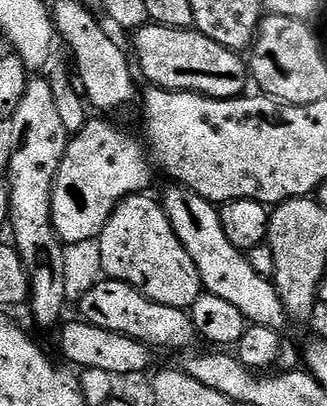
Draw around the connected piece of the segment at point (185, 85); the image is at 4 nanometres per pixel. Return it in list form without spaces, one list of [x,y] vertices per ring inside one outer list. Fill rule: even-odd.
[[[149,25],[135,32],[138,71],[153,87],[167,91],[189,91],[208,99],[238,99],[250,87],[250,67],[237,52],[210,41],[202,32],[182,27]]]

